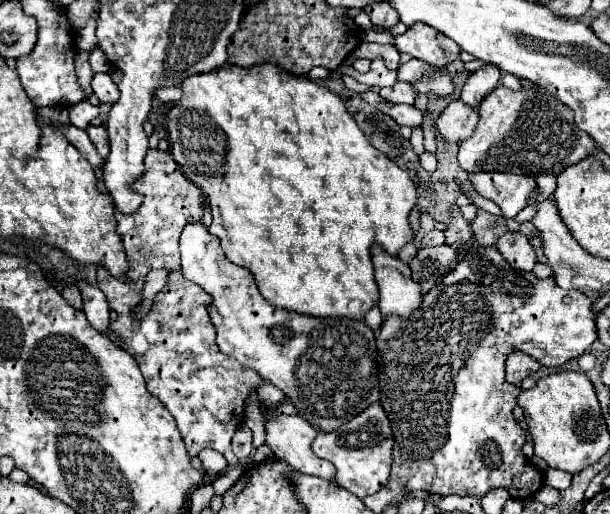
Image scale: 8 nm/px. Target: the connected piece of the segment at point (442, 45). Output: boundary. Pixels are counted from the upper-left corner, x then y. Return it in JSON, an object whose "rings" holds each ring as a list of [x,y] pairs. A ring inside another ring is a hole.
{"rings":[[[425,23],[413,25],[407,29],[407,33],[395,37],[395,47],[399,53],[409,53],[411,57],[423,59],[433,67],[445,67],[461,53],[459,45]]]}

